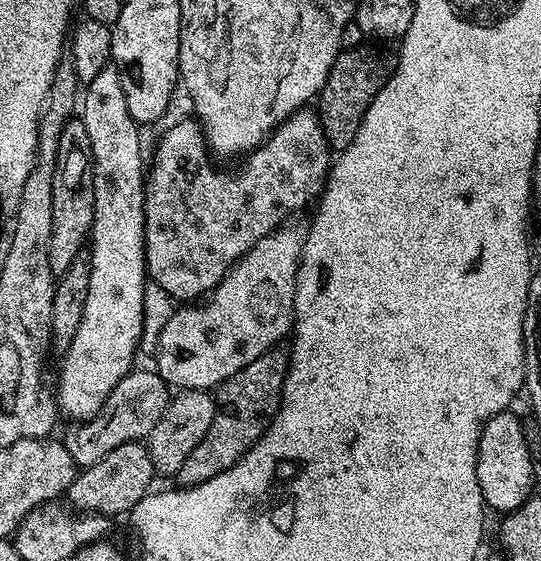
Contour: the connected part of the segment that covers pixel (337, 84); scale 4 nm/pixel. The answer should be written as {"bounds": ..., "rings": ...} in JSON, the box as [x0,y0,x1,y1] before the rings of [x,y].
{"bounds":[318,45,397,152],"rings":[[[361,45],[341,50],[340,56],[334,61],[330,69],[330,77],[326,85],[320,90],[318,96],[318,114],[320,116],[320,128],[324,130],[324,136],[329,148],[337,152],[345,151],[354,141],[358,133],[358,125],[362,125],[362,117],[366,109],[370,109],[370,101],[386,85],[386,81],[396,72],[397,56],[388,51],[383,51],[383,46]]]}

